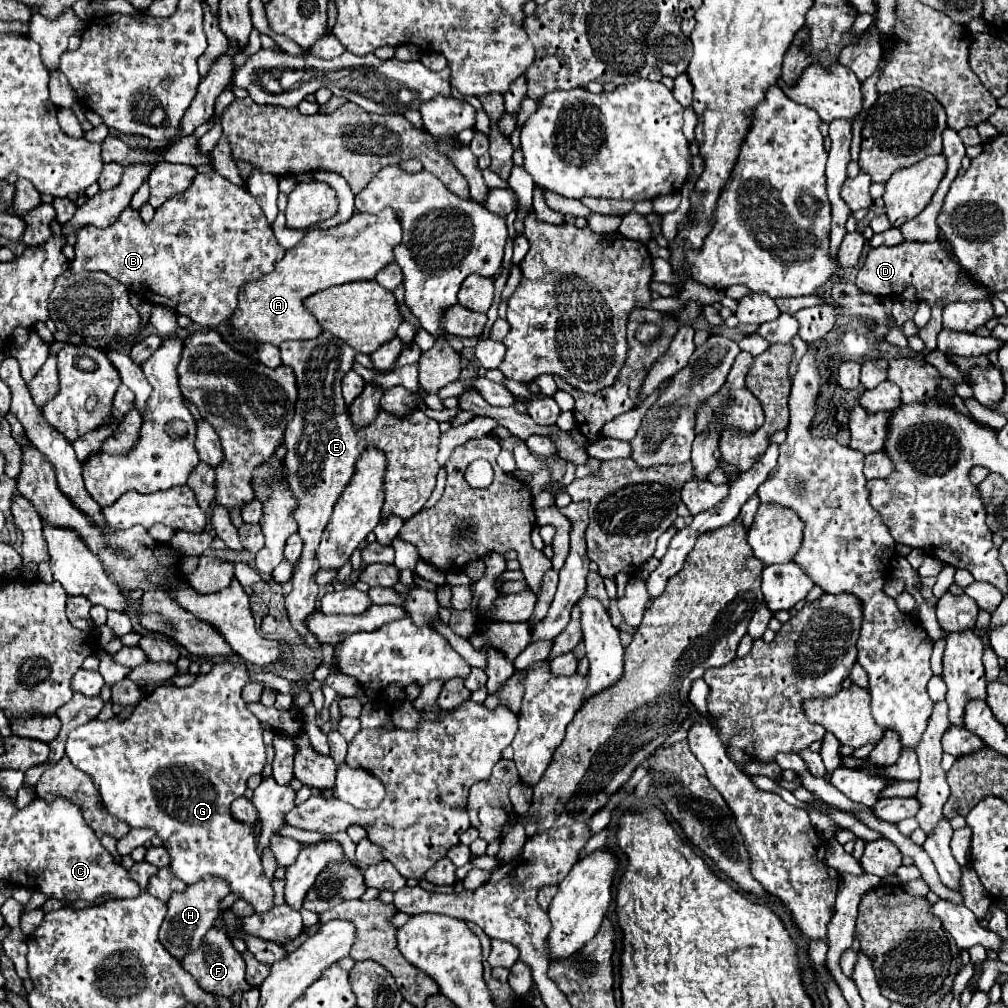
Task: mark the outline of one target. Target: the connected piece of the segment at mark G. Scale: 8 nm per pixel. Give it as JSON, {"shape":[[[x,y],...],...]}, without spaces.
{"shape":[[[243,661],[215,663],[207,675],[199,673],[189,687],[157,687],[151,695],[141,699],[127,719],[93,719],[73,729],[65,749],[71,763],[91,775],[111,815],[131,827],[149,827],[157,831],[171,855],[171,869],[181,881],[193,885],[203,875],[221,877],[231,885],[231,891],[249,901],[257,913],[267,913],[273,909],[273,887],[263,875],[253,827],[229,815],[231,803],[245,793],[247,779],[251,775],[261,775],[267,763],[261,723],[241,699],[249,675]]]}

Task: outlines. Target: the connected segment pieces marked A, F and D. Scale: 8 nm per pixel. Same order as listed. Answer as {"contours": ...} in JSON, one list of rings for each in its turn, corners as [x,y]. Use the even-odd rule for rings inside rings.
{"contours":[[[[383,209],[377,215],[367,215],[367,213],[355,213],[347,223],[331,227],[331,229],[311,229],[293,249],[285,253],[281,261],[277,261],[275,269],[261,277],[259,281],[251,281],[239,291],[239,305],[233,311],[233,319],[229,319],[231,333],[235,339],[249,343],[251,347],[257,343],[271,343],[271,345],[281,345],[283,341],[307,341],[315,339],[322,333],[322,329],[316,318],[305,309],[303,299],[329,289],[333,285],[343,285],[351,281],[365,281],[365,279],[375,279],[377,271],[383,269],[393,261],[393,249],[395,245],[401,243],[401,223],[395,217],[391,209]]],[[[209,929],[205,935],[205,941],[201,941],[201,949],[187,953],[181,959],[181,967],[195,977],[195,981],[205,989],[207,993],[217,993],[217,997],[233,997],[239,991],[245,991],[249,985],[245,983],[245,961],[241,953],[233,947],[227,933],[221,933],[221,929]]],[[[903,241],[901,245],[895,245],[895,247],[877,247],[877,249],[871,249],[867,259],[865,259],[865,265],[859,269],[859,275],[857,275],[857,283],[861,291],[865,293],[871,293],[871,295],[881,295],[881,297],[897,297],[903,293],[905,287],[913,285],[915,291],[917,291],[917,301],[925,301],[929,303],[931,307],[935,307],[937,303],[941,303],[941,307],[953,303],[953,301],[983,301],[983,299],[989,299],[985,297],[985,289],[983,287],[977,287],[973,281],[965,281],[965,273],[961,273],[961,265],[947,253],[947,249],[941,245],[941,241],[933,241],[933,243],[917,243],[917,241]]]]}

